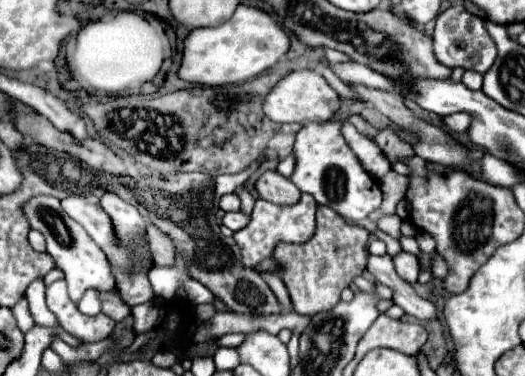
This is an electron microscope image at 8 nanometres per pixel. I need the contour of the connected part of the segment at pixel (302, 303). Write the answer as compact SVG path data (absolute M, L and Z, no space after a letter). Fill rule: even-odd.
M318 206L316 210L316 232L304 244L278 242L272 258L278 262L278 274L282 276L292 308L298 314L314 316L318 312L330 310L340 302L344 288L352 286L356 276L362 276L368 264L368 240L366 228L348 224L332 208Z

